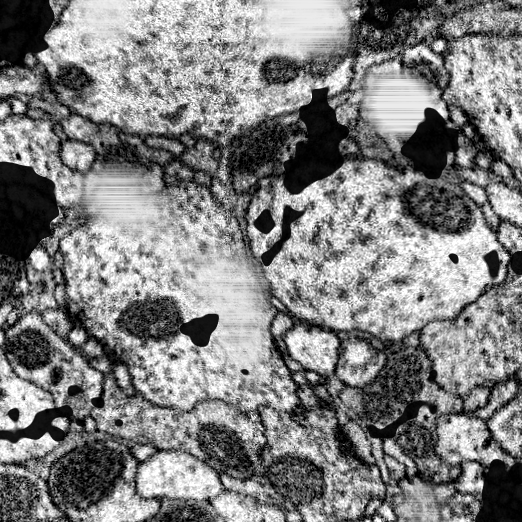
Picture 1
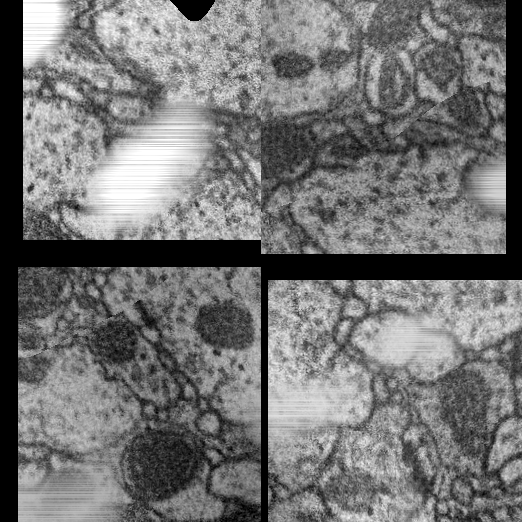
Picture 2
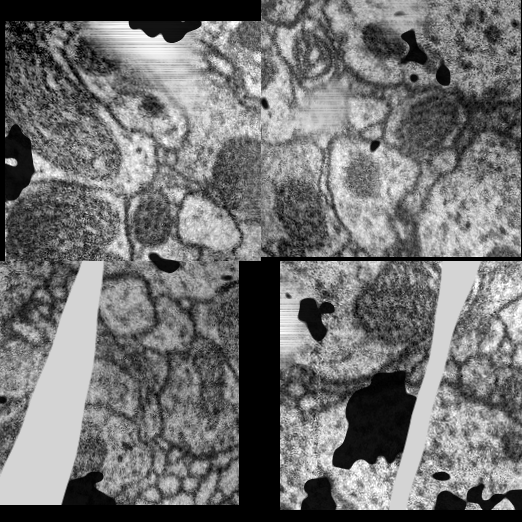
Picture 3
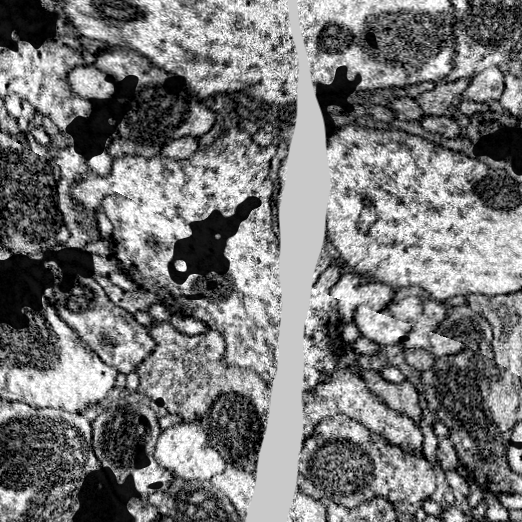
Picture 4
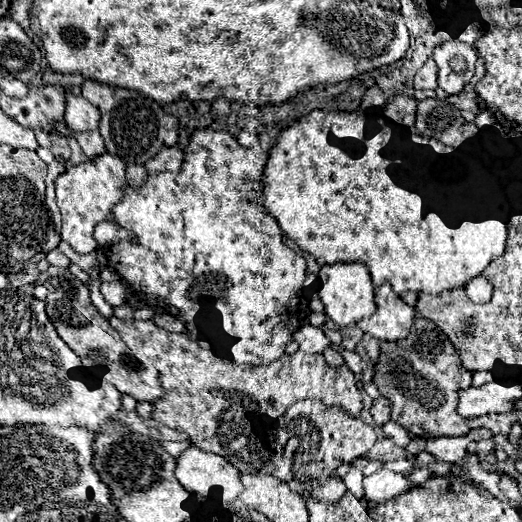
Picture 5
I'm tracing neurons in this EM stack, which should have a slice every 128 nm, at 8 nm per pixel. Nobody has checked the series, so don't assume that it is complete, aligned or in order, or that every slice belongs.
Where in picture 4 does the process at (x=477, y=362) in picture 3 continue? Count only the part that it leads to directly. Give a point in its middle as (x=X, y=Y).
(x=441, y=126)

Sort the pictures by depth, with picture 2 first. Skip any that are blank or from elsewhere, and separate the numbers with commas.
2, 1, 4, 5, 3

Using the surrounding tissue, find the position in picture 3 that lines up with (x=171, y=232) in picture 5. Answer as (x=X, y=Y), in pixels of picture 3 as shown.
(x=449, y=219)

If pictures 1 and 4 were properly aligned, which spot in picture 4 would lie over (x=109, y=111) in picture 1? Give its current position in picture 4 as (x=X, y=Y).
(x=167, y=54)

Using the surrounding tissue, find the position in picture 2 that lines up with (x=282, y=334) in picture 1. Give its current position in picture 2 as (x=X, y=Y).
(x=352, y=327)

